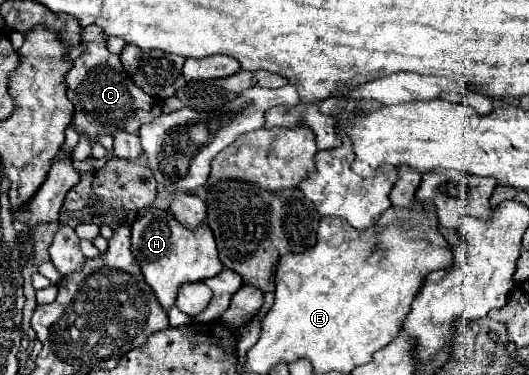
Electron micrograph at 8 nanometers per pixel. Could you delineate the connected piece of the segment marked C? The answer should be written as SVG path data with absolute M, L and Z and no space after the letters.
M97 25L81 29L81 43L87 47L87 51L73 63L67 73L67 97L73 107L77 107L71 127L77 135L87 135L91 143L97 141L95 137L113 135L115 131L137 135L145 123L151 123L153 117L163 113L157 103L133 83L129 73L123 69L119 55L113 55L105 47L105 35Z

